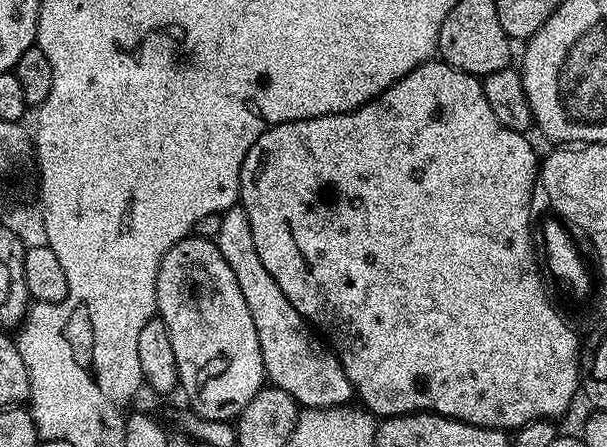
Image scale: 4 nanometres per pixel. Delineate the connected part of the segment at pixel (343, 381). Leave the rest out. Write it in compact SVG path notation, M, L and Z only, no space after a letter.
M235 205L229 211L222 212L221 217L216 242L220 253L224 253L224 261L228 261L228 269L232 269L236 277L236 285L240 285L240 293L244 293L248 313L252 313L256 337L260 337L260 353L264 357L267 380L273 386L284 389L284 393L291 395L303 408L343 407L349 404L355 393L342 362L302 315L296 313L292 301L288 301L280 285L276 285L276 277L264 269L260 253L256 253L256 244L252 242L252 225L248 225L245 211Z

